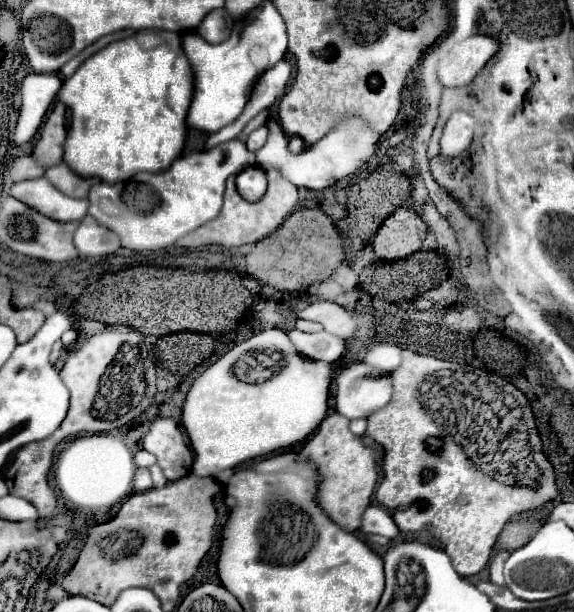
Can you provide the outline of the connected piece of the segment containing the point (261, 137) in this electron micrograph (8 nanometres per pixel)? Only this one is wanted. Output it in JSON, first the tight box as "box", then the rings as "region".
{"box":[246,127,268,151],"region":[[[260,127],[260,129],[256,129],[256,131],[248,137],[246,145],[248,145],[250,151],[258,151],[260,147],[264,147],[266,141],[268,141],[268,129],[266,129],[266,127]]]}

